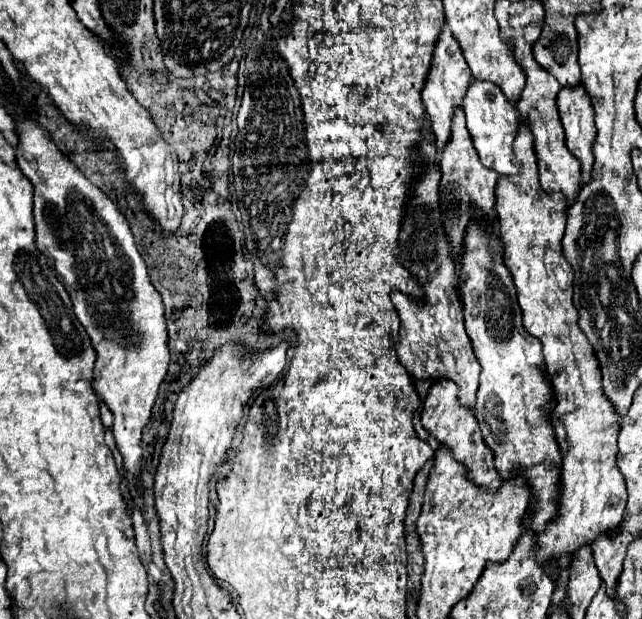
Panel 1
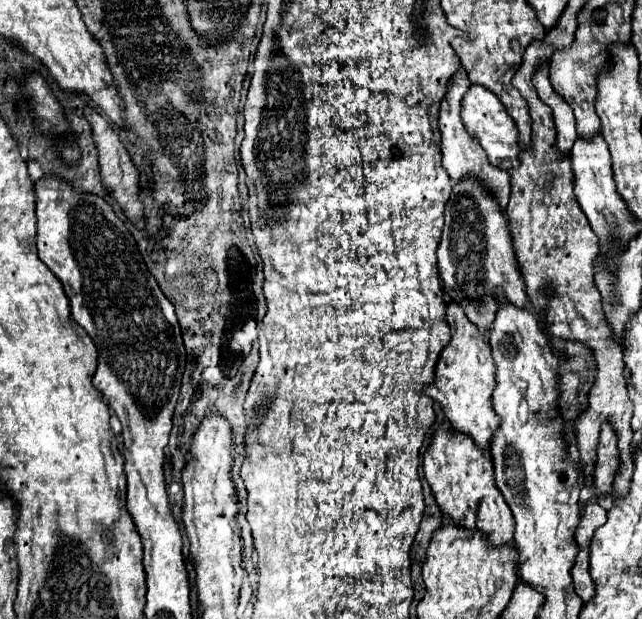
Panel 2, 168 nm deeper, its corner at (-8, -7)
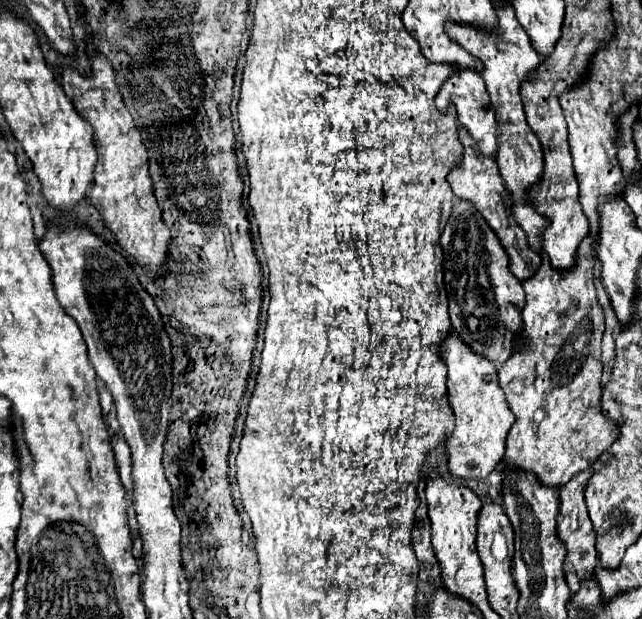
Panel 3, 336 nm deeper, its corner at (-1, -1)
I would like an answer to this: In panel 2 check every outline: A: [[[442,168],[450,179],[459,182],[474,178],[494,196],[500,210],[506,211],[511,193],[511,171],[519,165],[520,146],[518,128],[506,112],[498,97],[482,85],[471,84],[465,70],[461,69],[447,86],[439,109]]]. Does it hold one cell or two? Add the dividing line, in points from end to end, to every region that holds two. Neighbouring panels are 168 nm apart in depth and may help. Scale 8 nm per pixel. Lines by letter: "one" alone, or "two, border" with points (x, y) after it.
A: two, border (471, 84), (461, 98), (461, 122), (477, 141), (487, 159), (495, 167), (510, 172)

